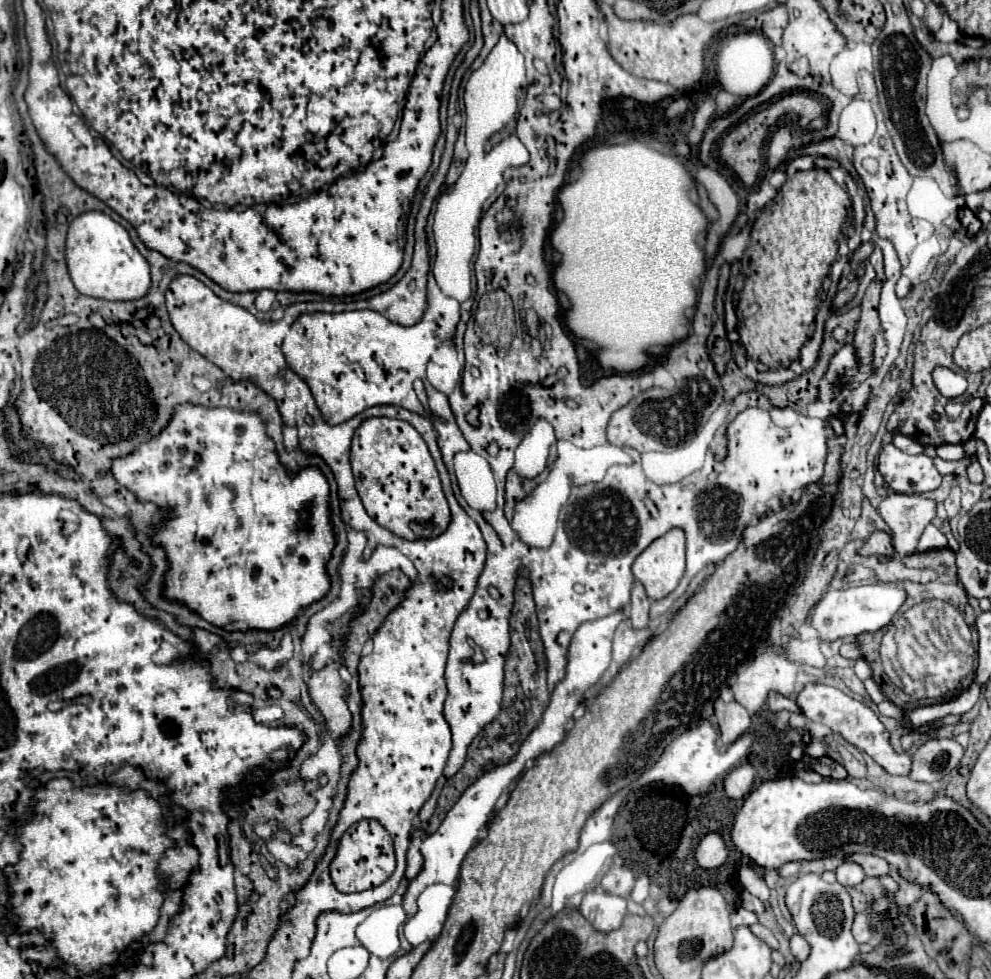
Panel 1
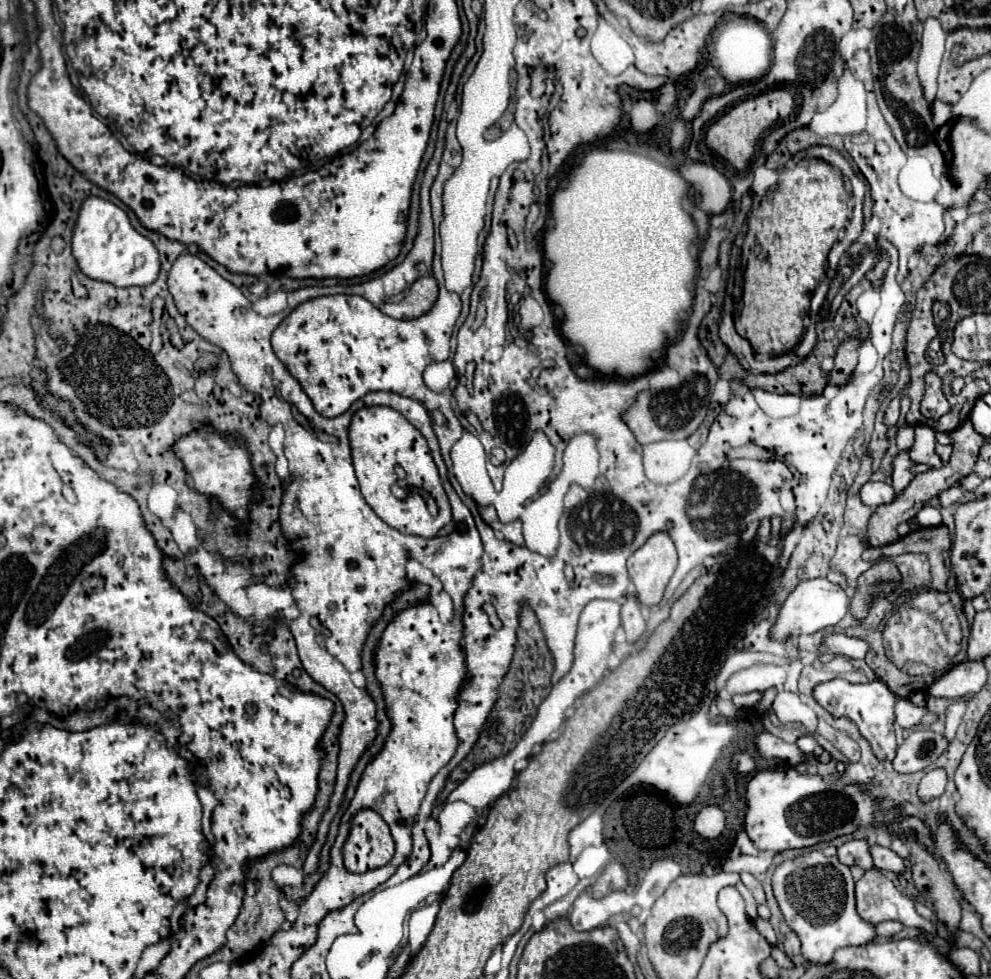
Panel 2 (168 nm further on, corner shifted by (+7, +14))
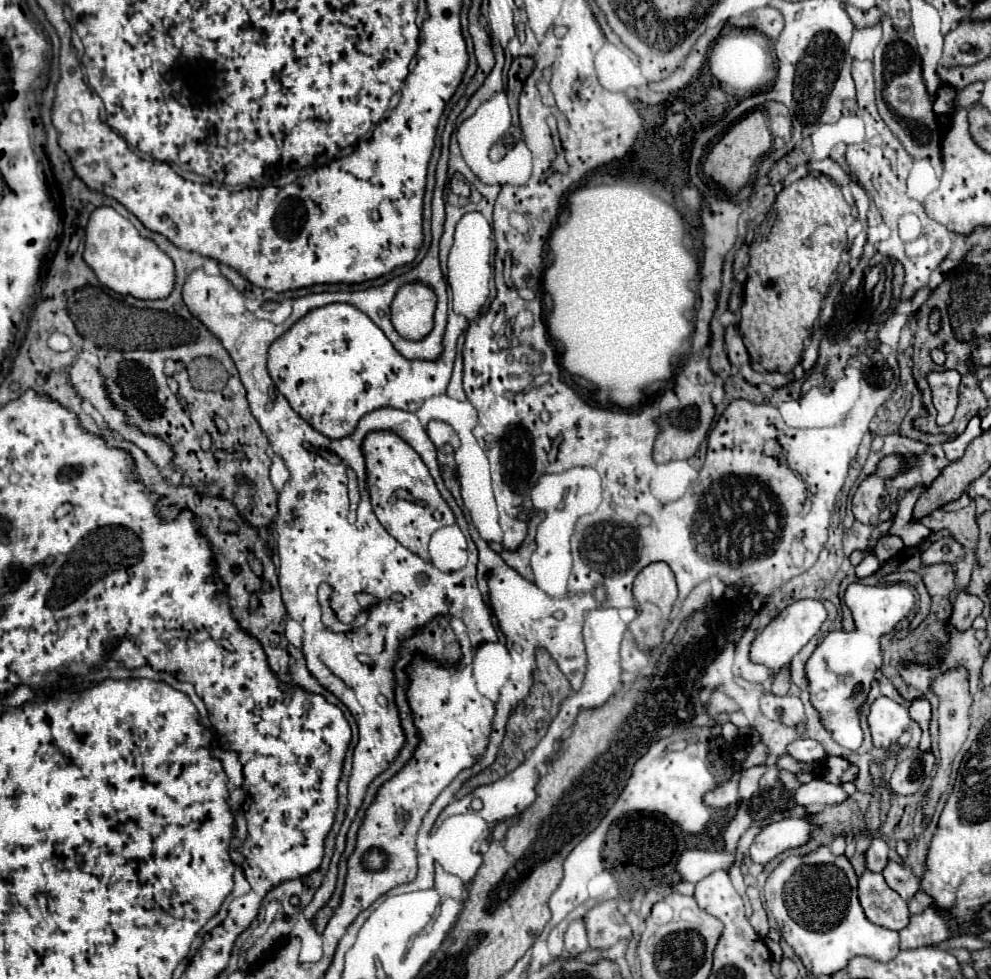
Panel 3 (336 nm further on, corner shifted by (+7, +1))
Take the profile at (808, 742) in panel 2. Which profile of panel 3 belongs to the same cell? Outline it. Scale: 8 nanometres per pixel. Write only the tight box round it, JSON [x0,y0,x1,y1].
[813,757,859,785]

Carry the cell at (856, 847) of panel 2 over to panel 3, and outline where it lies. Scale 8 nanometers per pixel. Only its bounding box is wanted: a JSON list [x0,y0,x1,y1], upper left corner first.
[865,837,889,871]

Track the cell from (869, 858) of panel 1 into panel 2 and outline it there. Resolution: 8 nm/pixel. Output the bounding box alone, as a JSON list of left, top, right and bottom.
[871,846,905,874]

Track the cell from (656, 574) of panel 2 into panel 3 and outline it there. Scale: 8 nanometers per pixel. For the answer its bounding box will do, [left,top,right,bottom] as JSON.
[629,563,677,651]

